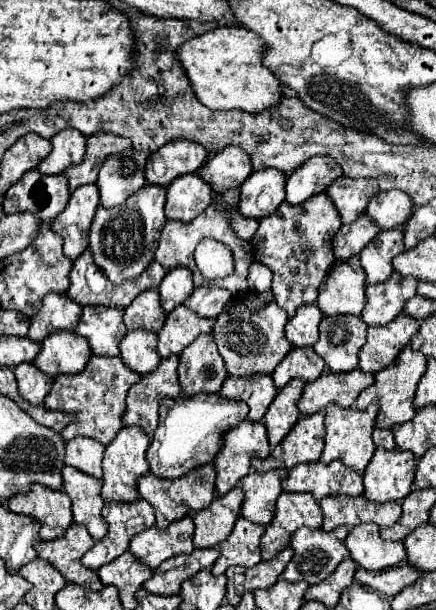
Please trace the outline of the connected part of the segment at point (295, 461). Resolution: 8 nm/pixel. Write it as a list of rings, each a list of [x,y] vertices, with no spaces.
[[[324,413],[300,417],[284,441],[268,459],[252,459],[252,467],[260,473],[270,469],[292,469],[300,463],[312,463],[320,459],[324,445]]]

